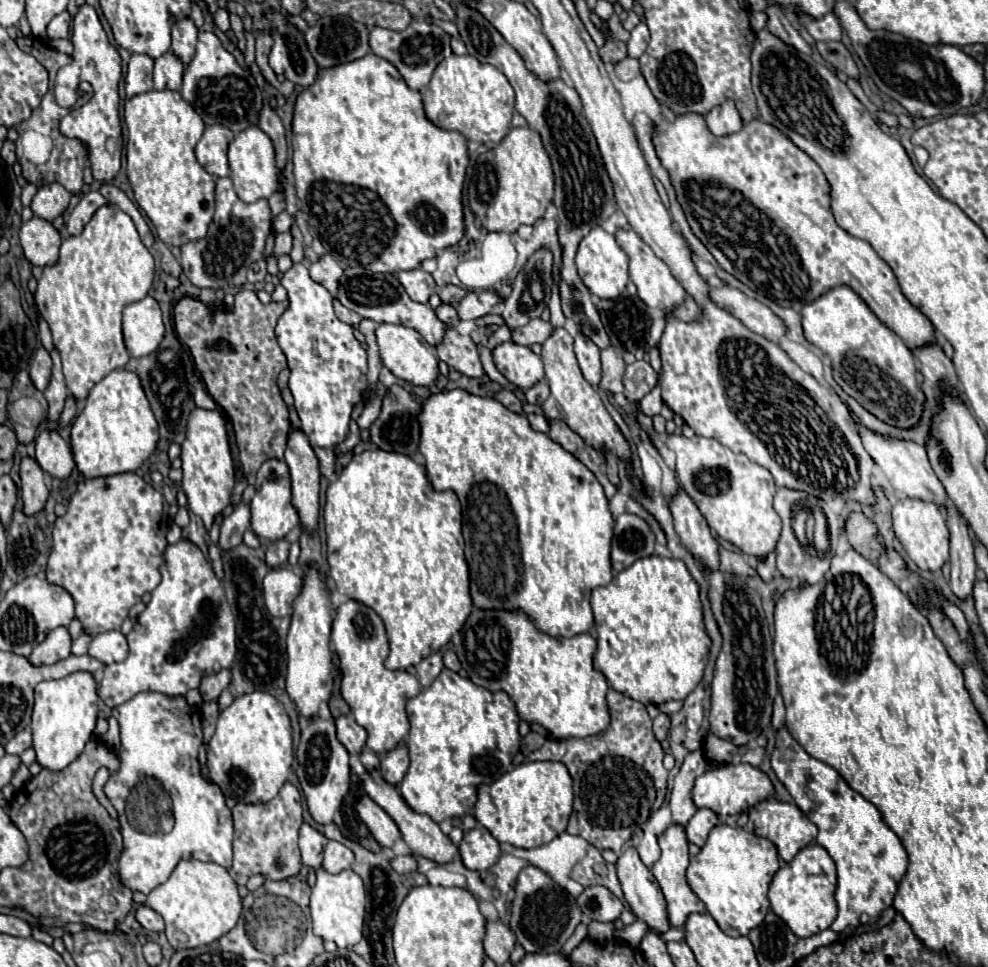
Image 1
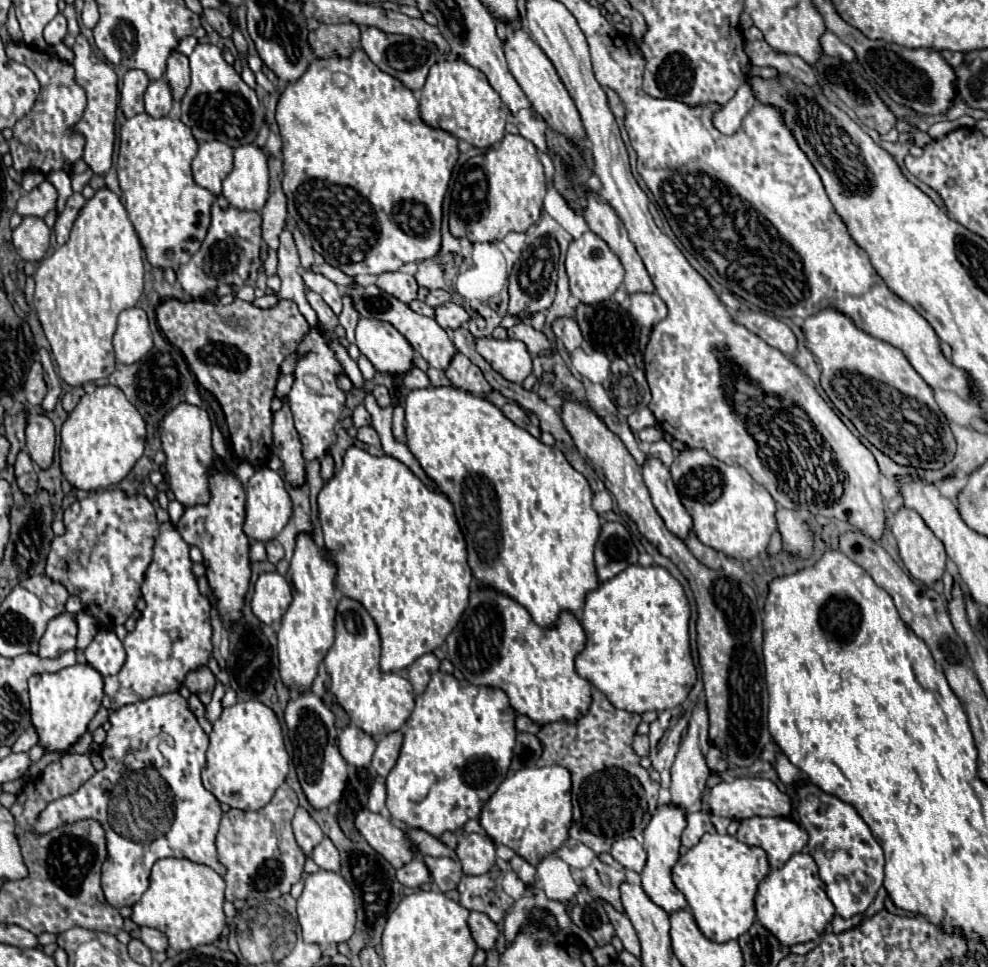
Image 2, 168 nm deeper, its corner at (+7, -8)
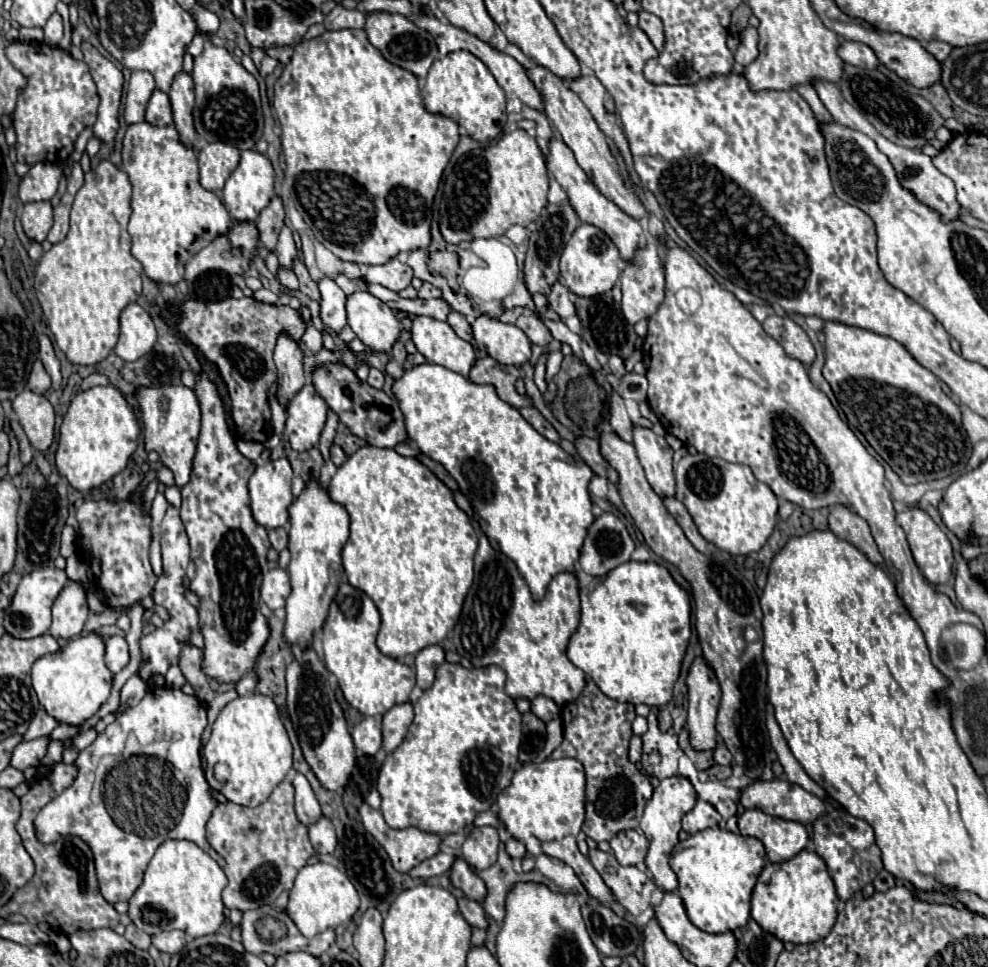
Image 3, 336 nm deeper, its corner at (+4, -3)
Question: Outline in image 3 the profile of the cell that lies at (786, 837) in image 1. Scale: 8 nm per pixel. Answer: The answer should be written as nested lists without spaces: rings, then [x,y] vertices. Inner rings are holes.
[[[746,809],[738,817],[738,827],[740,835],[750,835],[764,843],[772,863],[786,861],[808,845],[808,831],[802,823],[772,817],[760,809]]]

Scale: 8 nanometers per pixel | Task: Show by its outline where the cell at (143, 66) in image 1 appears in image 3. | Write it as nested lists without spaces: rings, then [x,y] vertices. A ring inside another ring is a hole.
[[[134,71],[132,73],[128,93],[126,93],[126,105],[124,105],[124,119],[128,125],[144,119],[146,103],[150,99],[154,87],[156,87],[154,77],[148,71]]]

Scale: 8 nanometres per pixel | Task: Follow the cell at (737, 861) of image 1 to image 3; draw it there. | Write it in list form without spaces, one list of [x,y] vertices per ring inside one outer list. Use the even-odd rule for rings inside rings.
[[[708,828],[680,841],[670,855],[678,877],[678,891],[690,921],[706,933],[726,933],[744,927],[750,919],[750,895],[766,863],[762,842],[720,828]]]

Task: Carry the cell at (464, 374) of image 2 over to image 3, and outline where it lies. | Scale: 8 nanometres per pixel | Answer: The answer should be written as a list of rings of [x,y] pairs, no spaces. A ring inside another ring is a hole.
[[[478,357],[476,363],[472,365],[468,379],[472,383],[480,383],[480,385],[492,385],[498,393],[498,397],[510,405],[514,405],[516,409],[520,407],[530,407],[532,401],[524,395],[518,395],[514,389],[516,379],[520,377],[518,367],[512,365],[502,365],[496,363],[492,357]]]

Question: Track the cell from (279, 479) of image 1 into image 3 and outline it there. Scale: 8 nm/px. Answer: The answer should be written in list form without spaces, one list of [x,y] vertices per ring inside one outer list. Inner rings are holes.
[[[286,459],[268,461],[256,467],[250,477],[250,509],[258,525],[266,529],[284,527],[288,523],[288,507],[292,505],[292,467]]]

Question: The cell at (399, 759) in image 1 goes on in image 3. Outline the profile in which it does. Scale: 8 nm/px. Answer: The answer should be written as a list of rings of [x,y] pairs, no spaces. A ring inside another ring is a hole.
[[[402,703],[394,705],[384,717],[382,717],[382,749],[386,753],[392,753],[408,733],[408,727],[412,723],[412,705]]]

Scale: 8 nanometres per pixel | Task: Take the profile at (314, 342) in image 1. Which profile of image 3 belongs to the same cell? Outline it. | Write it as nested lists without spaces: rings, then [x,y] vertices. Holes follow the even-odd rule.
[[[306,383],[296,393],[296,397],[292,397],[286,413],[288,419],[286,419],[284,435],[288,437],[292,449],[308,451],[316,447],[326,423],[328,405],[320,395],[316,395],[312,383]]]

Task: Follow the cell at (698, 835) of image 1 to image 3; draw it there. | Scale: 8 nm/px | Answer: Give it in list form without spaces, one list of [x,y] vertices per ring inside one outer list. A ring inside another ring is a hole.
[[[698,801],[696,807],[692,811],[688,811],[682,818],[682,829],[688,833],[688,835],[694,835],[702,829],[708,829],[708,827],[718,827],[718,821],[720,821],[720,815],[718,811],[706,803],[706,801]]]

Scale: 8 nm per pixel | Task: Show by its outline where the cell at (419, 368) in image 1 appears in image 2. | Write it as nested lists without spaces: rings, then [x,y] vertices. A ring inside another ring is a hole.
[[[359,318],[357,328],[355,328],[355,344],[361,350],[361,354],[365,354],[371,360],[375,370],[379,370],[383,374],[403,376],[413,366],[413,354],[415,352],[413,352],[411,344],[389,322],[383,322],[383,320],[377,320],[377,318]]]

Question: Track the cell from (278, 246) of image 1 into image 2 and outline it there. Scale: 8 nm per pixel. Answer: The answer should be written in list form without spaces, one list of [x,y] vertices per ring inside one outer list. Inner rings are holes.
[[[269,160],[269,172],[271,172],[271,188],[269,188],[269,200],[265,208],[261,210],[263,218],[263,240],[269,248],[277,250],[279,246],[279,234],[285,228],[287,218],[287,198],[281,190],[281,178],[283,168],[279,160]]]

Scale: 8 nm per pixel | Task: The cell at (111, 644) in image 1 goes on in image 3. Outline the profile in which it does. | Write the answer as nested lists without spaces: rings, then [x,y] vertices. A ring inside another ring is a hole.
[[[112,635],[104,641],[106,645],[106,665],[112,673],[122,671],[128,661],[130,661],[130,653],[128,653],[128,643],[122,635]]]

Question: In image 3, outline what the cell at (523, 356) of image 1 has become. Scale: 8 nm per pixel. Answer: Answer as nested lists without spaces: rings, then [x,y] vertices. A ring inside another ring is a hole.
[[[482,315],[474,321],[472,331],[478,349],[498,363],[522,367],[530,361],[530,339],[516,325],[506,325]]]

